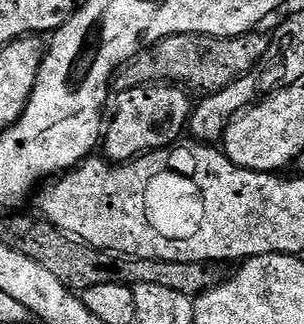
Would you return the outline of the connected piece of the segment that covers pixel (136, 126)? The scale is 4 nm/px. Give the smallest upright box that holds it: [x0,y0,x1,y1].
[100,84,192,164]

